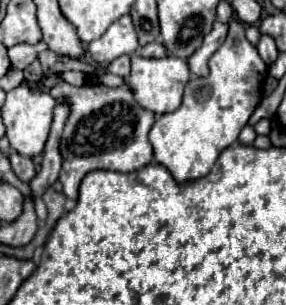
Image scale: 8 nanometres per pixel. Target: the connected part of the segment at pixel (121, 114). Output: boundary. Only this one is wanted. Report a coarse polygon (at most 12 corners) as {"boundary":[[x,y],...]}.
{"boundary":[[126,83],[50,89],[70,115],[58,177],[78,197],[92,169],[152,163],[154,113]]}

